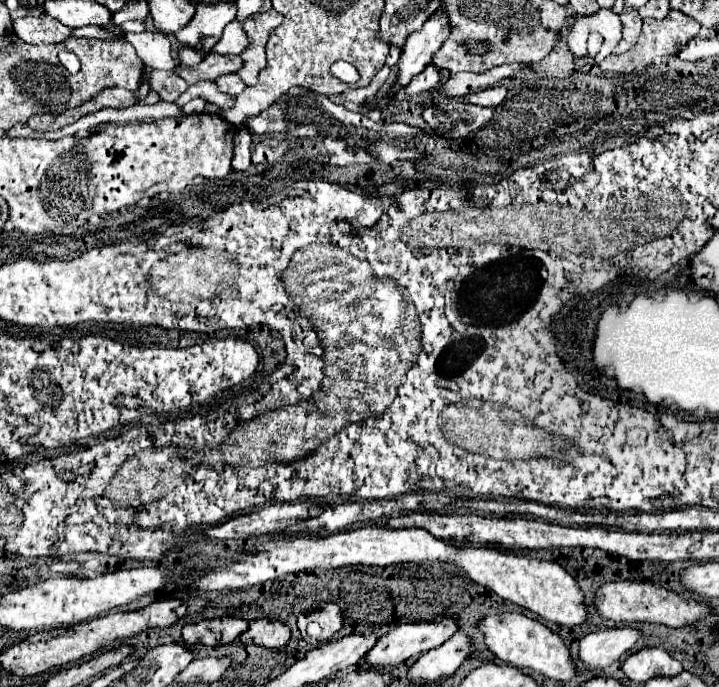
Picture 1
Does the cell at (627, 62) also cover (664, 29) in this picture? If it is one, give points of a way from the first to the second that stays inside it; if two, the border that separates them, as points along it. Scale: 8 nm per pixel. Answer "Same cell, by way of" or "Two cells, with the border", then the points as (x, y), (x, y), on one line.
Same cell, by way of (653, 54)

